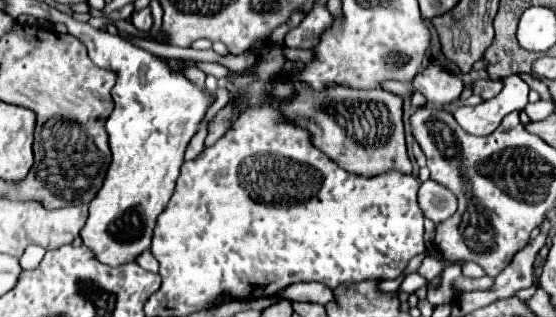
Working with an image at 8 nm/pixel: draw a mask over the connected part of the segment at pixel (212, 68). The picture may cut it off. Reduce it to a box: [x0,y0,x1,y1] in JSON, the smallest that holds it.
[199,62,229,79]

